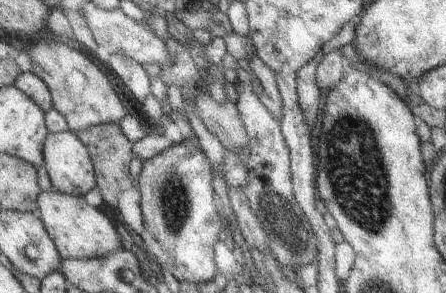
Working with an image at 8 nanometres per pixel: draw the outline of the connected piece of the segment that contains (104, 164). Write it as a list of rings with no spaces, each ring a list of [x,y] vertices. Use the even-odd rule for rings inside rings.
[[[117,122],[94,125],[73,132],[86,146],[90,153],[97,178],[97,186],[101,190],[102,198],[116,207],[119,195],[133,187],[129,173],[129,163],[134,158],[132,143],[123,135]]]

